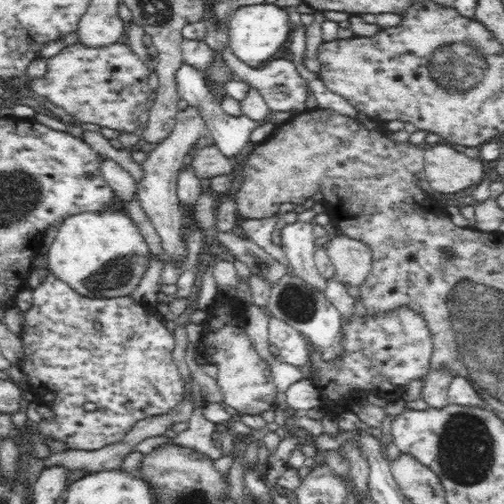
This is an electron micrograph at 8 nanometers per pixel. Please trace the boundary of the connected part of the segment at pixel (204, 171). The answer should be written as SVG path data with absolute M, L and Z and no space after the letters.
M216 144L208 147L200 147L196 157L192 160L192 169L196 173L196 177L206 182L219 175L234 174L235 169L238 167L236 157L226 159L221 154L220 149Z

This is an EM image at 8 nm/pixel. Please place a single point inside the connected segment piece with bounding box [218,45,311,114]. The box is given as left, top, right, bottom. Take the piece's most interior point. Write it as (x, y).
(283, 89)

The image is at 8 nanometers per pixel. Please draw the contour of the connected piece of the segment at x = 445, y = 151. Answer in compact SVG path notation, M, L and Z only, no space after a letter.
M446 142L426 149L424 178L436 192L444 195L460 192L472 184L480 184L484 175L480 158L468 158Z

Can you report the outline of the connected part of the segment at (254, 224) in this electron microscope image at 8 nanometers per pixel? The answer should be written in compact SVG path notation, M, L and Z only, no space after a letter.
M282 212L274 214L270 218L237 221L237 224L249 240L252 240L259 248L264 249L272 258L280 261L287 268L289 262L284 251L275 246L272 241L272 234L282 224Z

